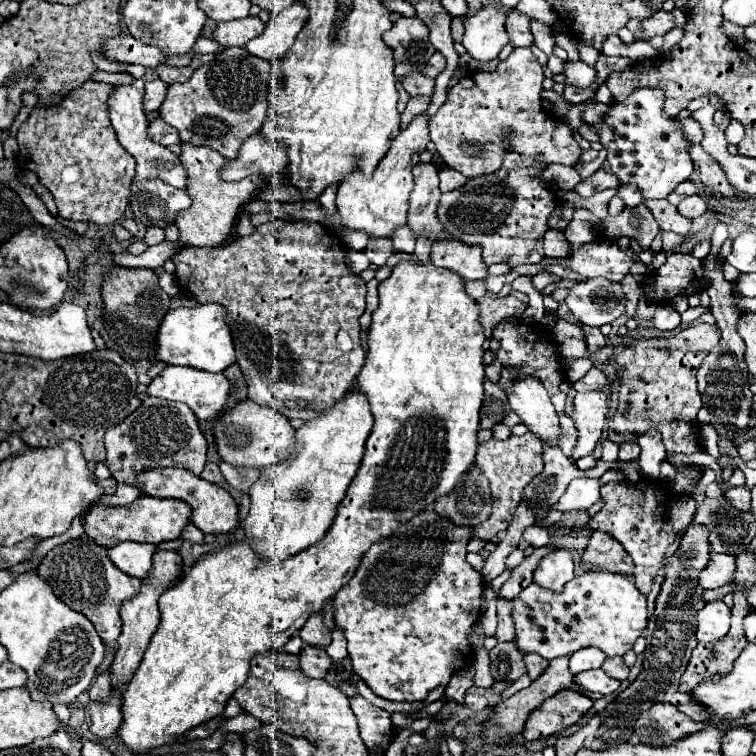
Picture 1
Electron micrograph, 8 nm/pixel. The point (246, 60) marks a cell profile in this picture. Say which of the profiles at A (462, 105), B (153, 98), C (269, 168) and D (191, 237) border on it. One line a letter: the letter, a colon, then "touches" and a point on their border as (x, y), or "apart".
A: apart
B: touches (165, 98)
C: touches (242, 144)
D: touches (207, 146)

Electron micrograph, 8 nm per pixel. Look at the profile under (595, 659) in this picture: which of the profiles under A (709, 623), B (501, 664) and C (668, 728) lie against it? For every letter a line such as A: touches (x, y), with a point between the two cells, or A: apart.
A: apart
B: apart
C: apart

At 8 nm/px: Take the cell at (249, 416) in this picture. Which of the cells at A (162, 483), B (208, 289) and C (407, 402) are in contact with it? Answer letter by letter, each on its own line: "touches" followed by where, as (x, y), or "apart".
A: apart
B: touches (270, 408)
C: apart

